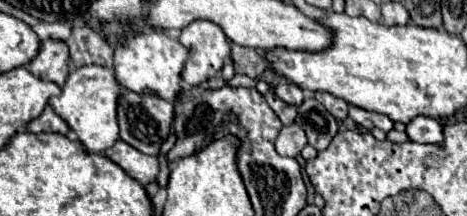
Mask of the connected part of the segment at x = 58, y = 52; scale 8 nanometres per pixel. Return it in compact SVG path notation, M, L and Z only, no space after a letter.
M45 39L39 45L39 53L27 65L27 69L45 81L63 85L69 75L69 47L59 39Z

